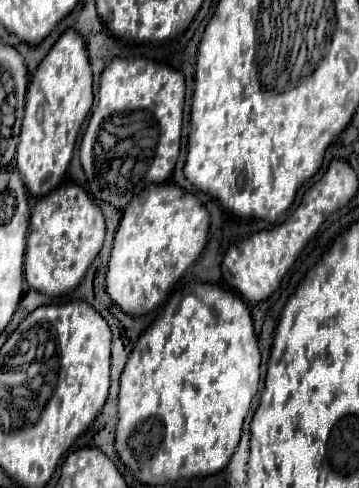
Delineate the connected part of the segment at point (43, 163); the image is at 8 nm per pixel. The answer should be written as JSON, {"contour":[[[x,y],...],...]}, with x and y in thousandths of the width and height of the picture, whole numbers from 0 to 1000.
{"contour":[[[192,59],[114,125],[75,186],[70,240],[47,297],[47,346],[64,375],[97,404],[131,400],[170,375],[192,342],[226,252],[242,240],[253,211],[253,133],[237,80],[214,64]]]}

